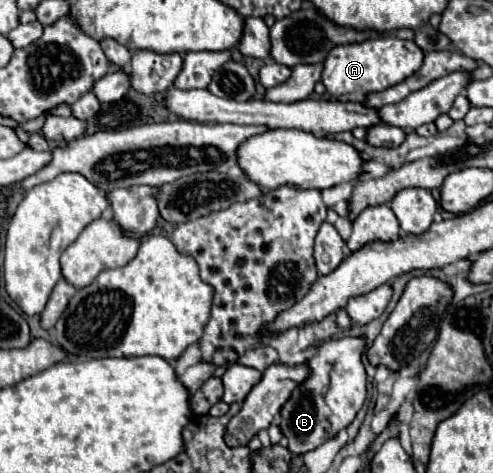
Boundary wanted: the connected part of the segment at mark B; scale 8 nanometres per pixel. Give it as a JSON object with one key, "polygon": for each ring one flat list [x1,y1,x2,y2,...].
{"polygon":[[336,338,318,344,318,352,306,360,310,376,298,384,280,410,280,430,292,454,304,454,346,428,366,400,366,372,362,364,362,338]]}

